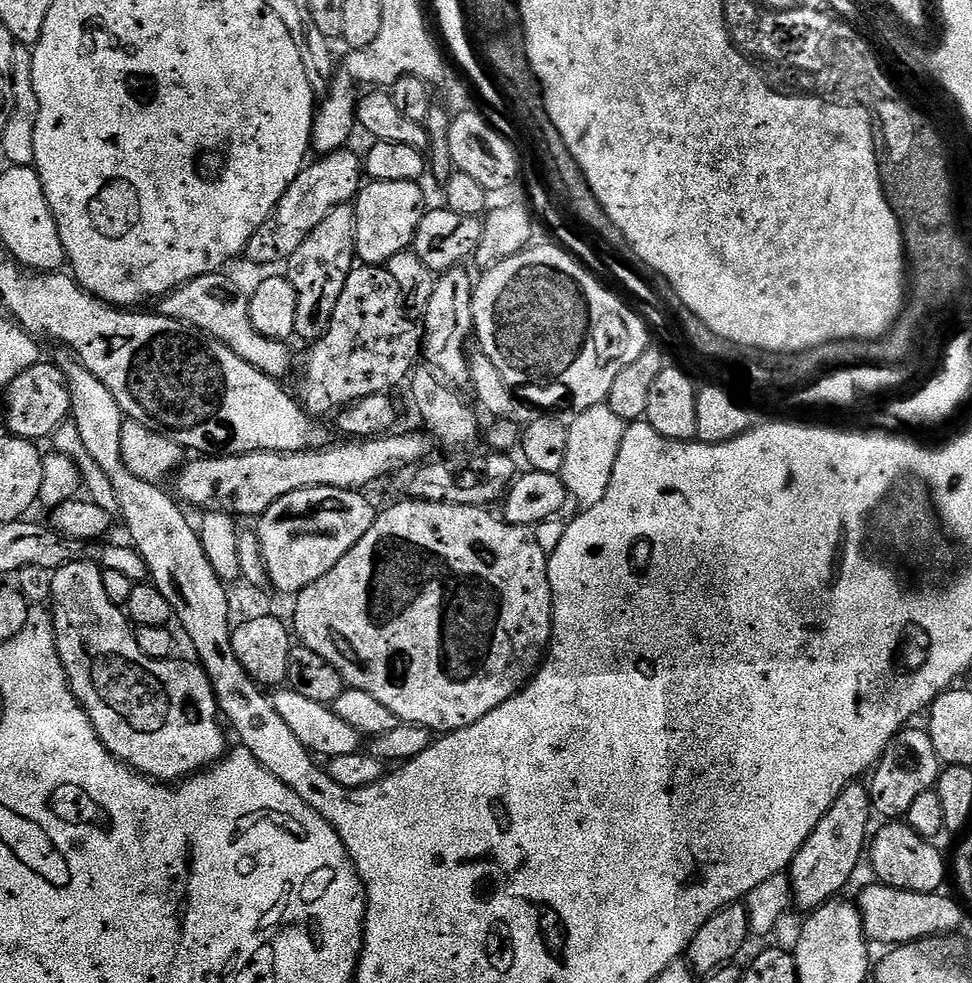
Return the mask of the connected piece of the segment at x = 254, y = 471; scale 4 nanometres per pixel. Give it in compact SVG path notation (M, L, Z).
M408 432L405 436L396 436L397 434L385 434L383 436L377 436L375 438L356 438L351 442L344 442L348 444L336 444L331 446L325 446L319 450L309 450L306 452L246 452L243 456L229 456L227 454L212 454L207 458L192 458L192 461L185 463L183 467L175 473L174 481L176 480L176 492L185 500L188 504L197 504L201 510L211 510L213 512L225 512L229 513L236 518L242 518L242 516L253 516L253 518L259 518L264 515L264 511L270 506L274 506L274 502L278 502L278 498L286 498L286 494L294 494L294 490L306 490L307 488L317 488L318 486L330 486L331 488L350 488L353 490L367 489L367 484L372 484L375 480L380 480L387 474L388 468L404 468L407 464L411 466L419 465L421 462L427 461L428 456L428 444L430 440L427 435L419 436L416 432Z

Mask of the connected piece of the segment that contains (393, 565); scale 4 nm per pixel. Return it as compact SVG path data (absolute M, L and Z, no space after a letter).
M404 498L401 501L401 504L396 504L393 508L386 509L385 512L383 509L377 515L376 521L370 526L370 530L366 530L364 537L351 548L346 554L346 558L342 558L342 562L338 562L338 566L334 566L334 570L330 570L330 574L322 574L322 578L318 578L318 582L310 582L310 586L306 586L301 592L295 593L296 609L292 612L290 624L294 629L295 639L303 647L314 650L314 654L319 654L321 658L326 658L326 662L330 662L330 666L334 666L334 670L338 670L338 674L342 674L347 687L366 690L366 694L371 694L376 701L382 702L382 706L386 706L386 710L390 710L390 714L394 714L397 721L405 724L417 724L423 728L431 728L433 733L436 734L457 732L460 728L469 728L471 724L478 722L478 718L486 718L486 714L490 714L490 710L502 706L502 702L506 702L512 696L517 696L524 688L524 685L536 675L547 653L548 645L552 643L552 587L548 577L549 553L544 552L542 546L538 546L535 531L531 527L523 524L510 524L507 520L497 515L497 513L496 517L492 510L489 510L487 507L435 504L434 502L411 498Z

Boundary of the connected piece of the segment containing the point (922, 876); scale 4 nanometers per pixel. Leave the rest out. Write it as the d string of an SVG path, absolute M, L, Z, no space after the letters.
M888 822L880 833L870 840L872 872L881 884L911 892L938 892L944 884L944 856L929 842L914 831L907 822Z

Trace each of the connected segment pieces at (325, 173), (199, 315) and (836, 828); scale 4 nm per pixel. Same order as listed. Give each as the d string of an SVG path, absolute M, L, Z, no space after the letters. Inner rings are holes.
M345 146L338 152L316 158L320 160L313 159L304 171L298 174L298 178L290 182L276 209L250 238L246 249L246 257L248 256L250 263L283 265L294 254L294 250L298 250L298 246L306 242L318 222L322 222L322 218L330 214L330 210L355 201L362 187L362 156L350 149L351 147Z
M211 272L186 282L172 292L167 292L159 297L159 315L189 324L191 328L197 328L198 331L213 336L231 352L238 354L242 362L254 366L272 380L283 381L284 375L292 368L292 352L288 349L289 345L283 340L266 338L258 334L258 330L254 330L254 322L250 322L250 310L248 309L249 293L243 292L238 285L231 284L222 277L220 272Z
M853 782L845 786L842 794L834 802L834 806L818 822L818 826L806 838L806 842L798 850L798 854L790 865L790 875L792 877L792 899L795 907L808 908L815 910L821 908L828 900L837 899L840 892L852 880L852 875L856 872L856 867L860 864L860 859L865 859L866 845L870 840L870 831L868 832L868 823L874 820L872 810L872 799L868 797L868 789L863 783Z

